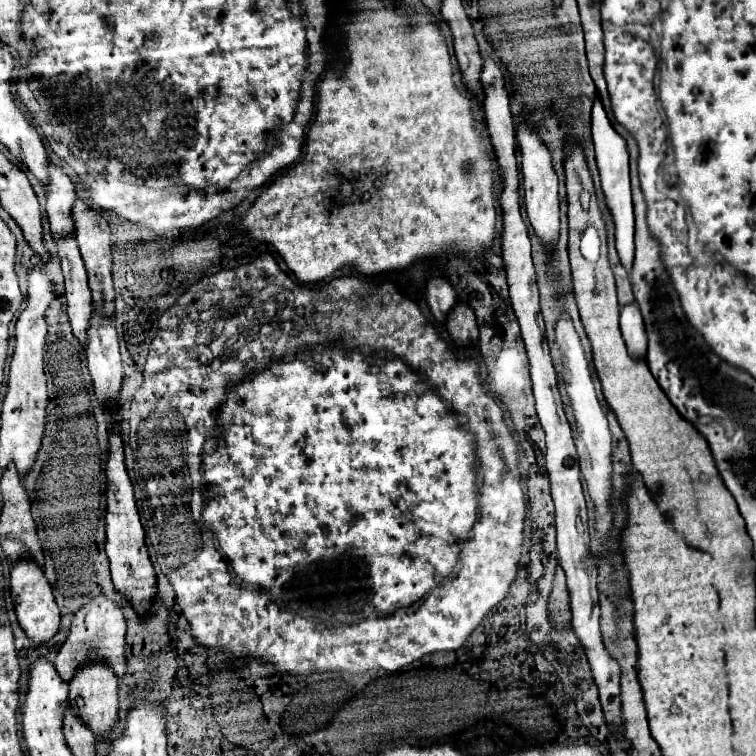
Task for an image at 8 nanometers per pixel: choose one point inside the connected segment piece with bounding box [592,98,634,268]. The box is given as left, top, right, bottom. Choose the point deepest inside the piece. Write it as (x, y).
(612, 156)

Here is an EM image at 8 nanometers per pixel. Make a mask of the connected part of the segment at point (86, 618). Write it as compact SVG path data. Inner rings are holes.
M104 592L92 596L90 604L84 604L74 614L70 634L58 650L54 666L60 674L60 678L72 680L72 668L76 668L76 664L80 664L80 660L84 660L84 652L88 652L88 648L100 648L100 652L104 652L104 656L108 656L108 664L112 664L116 676L122 676L126 672L126 666L124 666L124 634L126 634L126 620L124 620L124 614L122 614L122 606L112 602Z

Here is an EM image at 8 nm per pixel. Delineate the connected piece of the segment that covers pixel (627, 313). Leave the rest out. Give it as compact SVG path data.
M634 302L620 308L620 330L622 330L622 336L624 336L632 356L638 354L644 358L644 348L646 348L644 322L642 322L640 310Z

